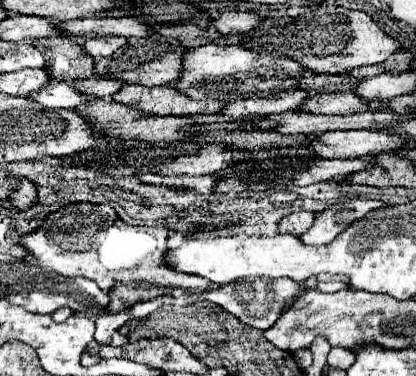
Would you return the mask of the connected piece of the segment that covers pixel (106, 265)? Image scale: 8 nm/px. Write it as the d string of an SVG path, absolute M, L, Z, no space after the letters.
M74 203L68 207L62 207L60 211L48 215L48 219L38 227L38 231L28 233L22 237L22 245L36 257L38 265L42 269L54 271L58 275L64 277L86 277L92 279L94 283L98 283L100 289L106 289L106 293L116 287L118 283L152 283L158 287L180 287L184 291L206 291L210 287L210 283L198 283L198 277L190 277L184 273L174 273L172 269L166 269L166 265L156 261L158 253L166 251L166 239L168 239L168 229L164 229L162 225L126 225L124 221L120 221L116 217L116 211L110 205L92 205L92 203Z

